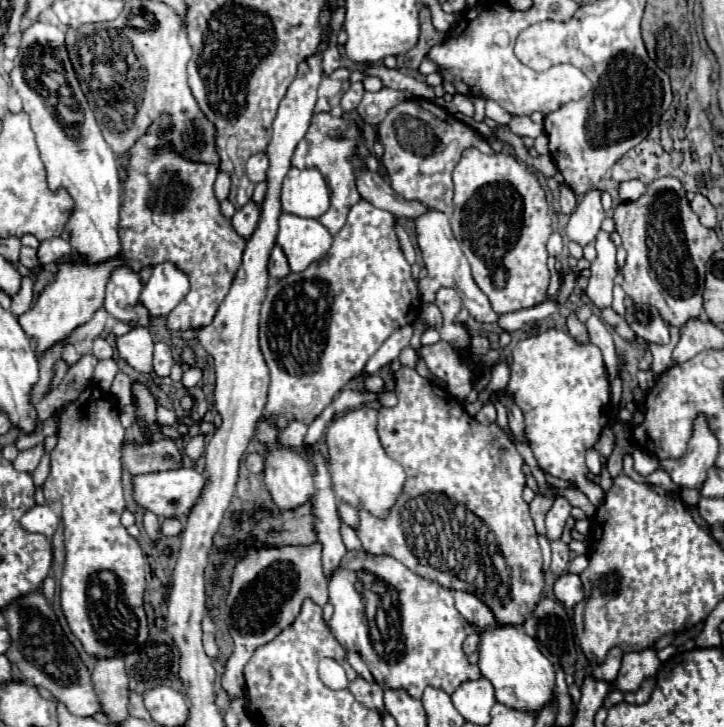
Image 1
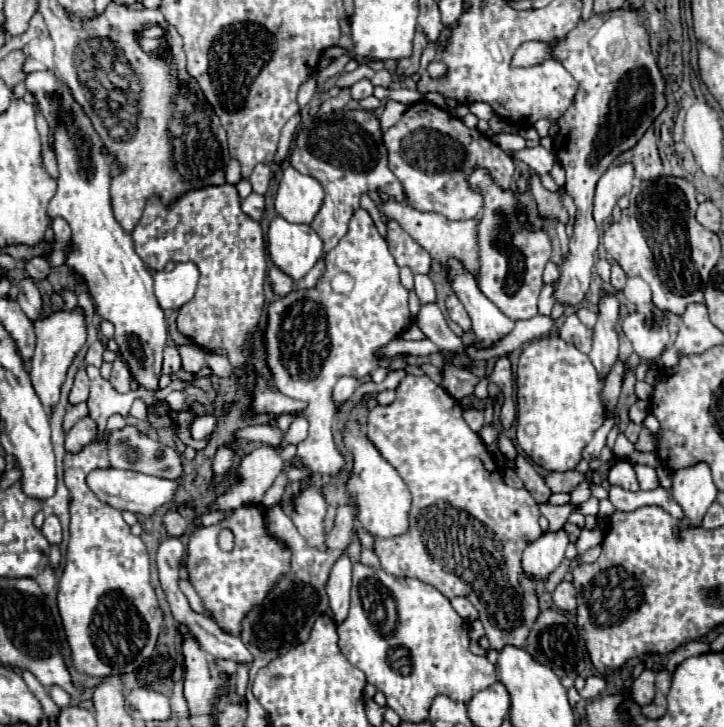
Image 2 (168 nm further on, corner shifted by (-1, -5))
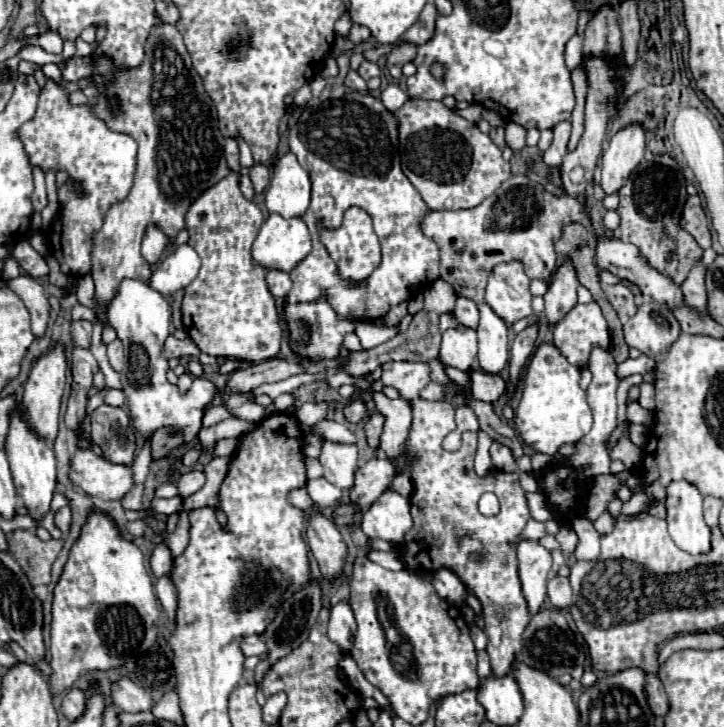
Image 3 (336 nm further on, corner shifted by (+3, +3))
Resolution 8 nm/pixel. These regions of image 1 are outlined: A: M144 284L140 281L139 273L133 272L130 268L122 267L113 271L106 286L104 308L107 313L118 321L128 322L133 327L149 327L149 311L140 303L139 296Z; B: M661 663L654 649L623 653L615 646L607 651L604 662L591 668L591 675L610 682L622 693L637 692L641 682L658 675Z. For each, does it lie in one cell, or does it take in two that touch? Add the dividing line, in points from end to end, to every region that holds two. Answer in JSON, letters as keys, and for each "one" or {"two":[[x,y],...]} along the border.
{"A":"one","B":{"two":[[624,653],[619,668],[612,682]]}}

